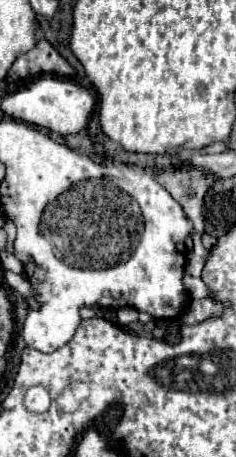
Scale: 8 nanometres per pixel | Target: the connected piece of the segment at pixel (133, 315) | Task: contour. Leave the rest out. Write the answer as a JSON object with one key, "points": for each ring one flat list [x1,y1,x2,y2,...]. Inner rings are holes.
{"points":[[122,307,122,309,118,309,116,315,118,315,118,321,122,325,128,325,132,321,138,321,138,311,134,307]]}

